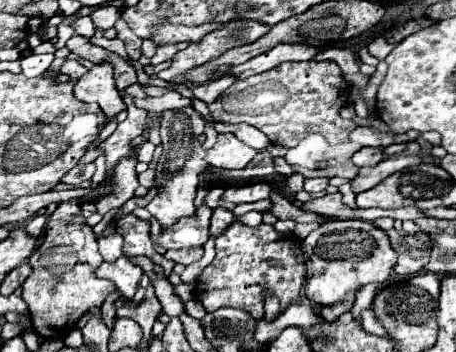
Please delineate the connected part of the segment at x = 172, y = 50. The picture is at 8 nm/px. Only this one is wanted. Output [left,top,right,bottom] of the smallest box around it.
[150,44,186,64]

